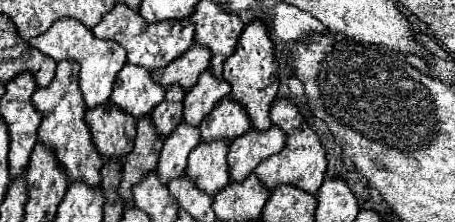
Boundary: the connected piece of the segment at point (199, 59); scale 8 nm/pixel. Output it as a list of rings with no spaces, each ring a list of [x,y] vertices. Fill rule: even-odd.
[[[191,45],[183,57],[177,57],[171,61],[171,65],[165,65],[163,69],[153,71],[153,79],[159,81],[163,87],[169,87],[173,83],[179,83],[183,89],[191,89],[203,69],[209,67],[211,51],[205,45]]]

